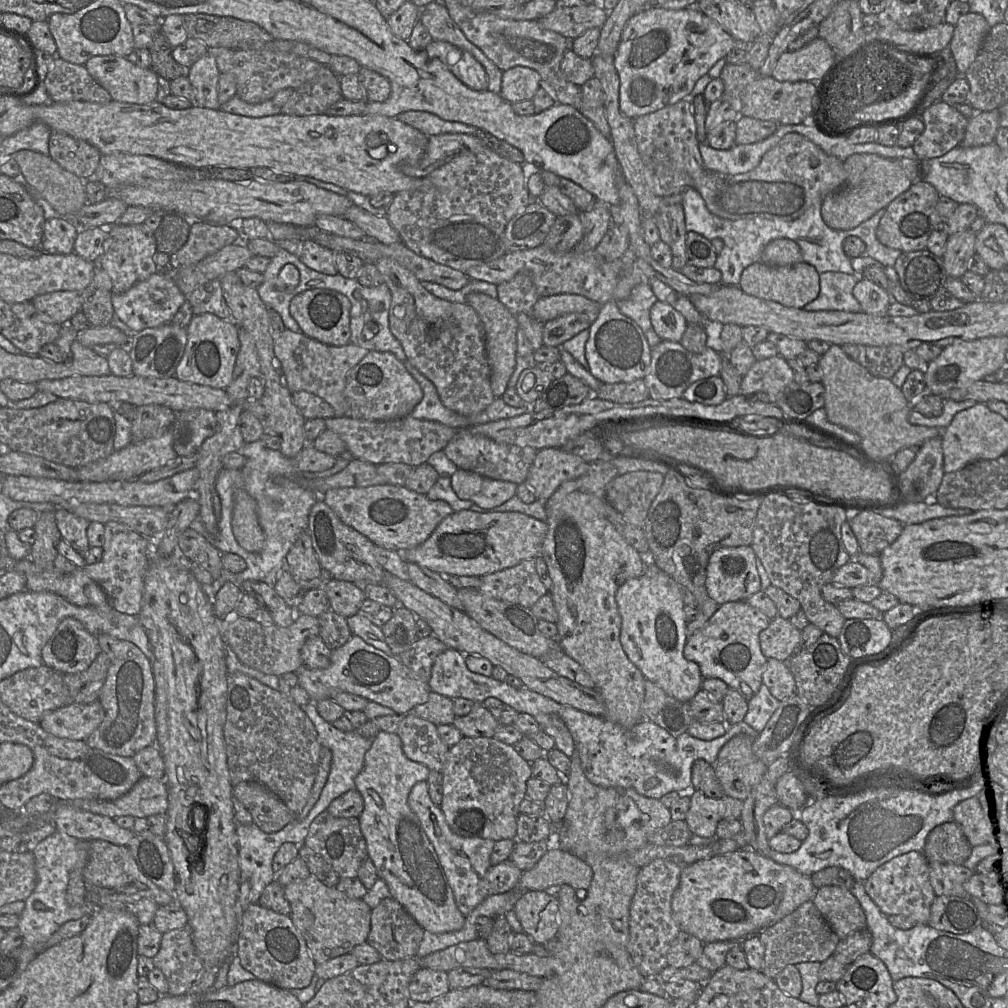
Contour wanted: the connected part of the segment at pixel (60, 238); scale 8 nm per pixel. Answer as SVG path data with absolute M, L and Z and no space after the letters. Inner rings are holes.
M49 217L45 220L40 249L48 254L67 255L74 252L78 228L68 219Z

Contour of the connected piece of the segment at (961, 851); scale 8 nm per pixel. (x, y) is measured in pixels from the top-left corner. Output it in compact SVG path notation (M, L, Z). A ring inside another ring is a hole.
M950 821L935 826L928 833L922 853L928 862L964 865L971 850L959 824Z

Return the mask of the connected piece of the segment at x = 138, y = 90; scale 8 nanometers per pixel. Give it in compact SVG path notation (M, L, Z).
M118 55L93 56L85 67L114 101L131 104L156 101L158 75L151 68L141 68Z

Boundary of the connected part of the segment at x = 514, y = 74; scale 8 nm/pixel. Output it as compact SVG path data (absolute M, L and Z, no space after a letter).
M517 66L503 71L499 95L510 104L532 100L540 86L541 77L537 71Z

